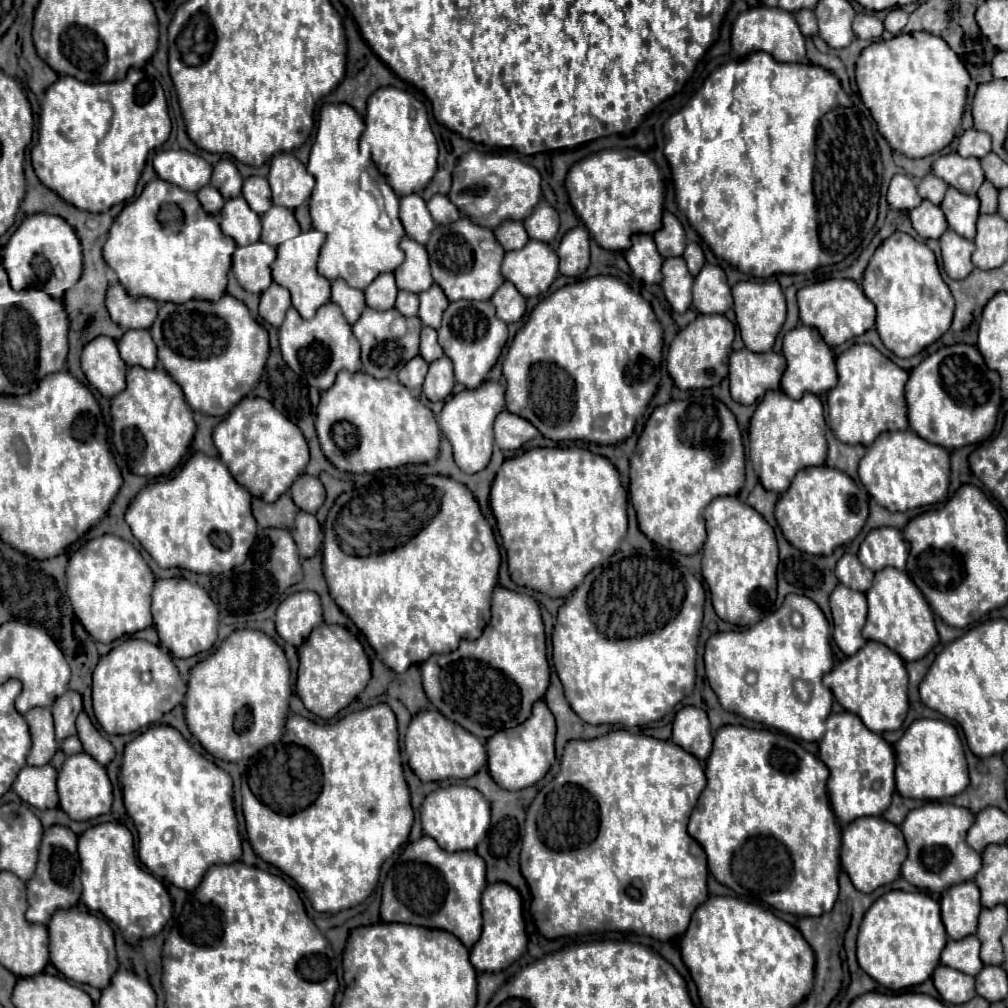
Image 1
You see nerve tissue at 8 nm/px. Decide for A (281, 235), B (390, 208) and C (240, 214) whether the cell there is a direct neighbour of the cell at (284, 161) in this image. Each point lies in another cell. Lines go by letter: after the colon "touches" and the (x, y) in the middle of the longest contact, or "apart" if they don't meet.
A: touches (283, 207)
B: touches (313, 179)
C: apart

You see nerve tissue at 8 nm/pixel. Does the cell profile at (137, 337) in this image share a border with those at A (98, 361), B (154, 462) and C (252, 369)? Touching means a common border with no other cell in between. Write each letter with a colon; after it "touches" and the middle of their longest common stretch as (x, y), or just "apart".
A: touches (120, 355)
B: touches (142, 367)
C: touches (155, 345)

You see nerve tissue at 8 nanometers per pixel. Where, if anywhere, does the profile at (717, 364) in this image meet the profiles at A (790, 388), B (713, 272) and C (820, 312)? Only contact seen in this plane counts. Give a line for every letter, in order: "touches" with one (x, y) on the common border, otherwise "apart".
A: apart
B: touches (710, 313)
C: apart

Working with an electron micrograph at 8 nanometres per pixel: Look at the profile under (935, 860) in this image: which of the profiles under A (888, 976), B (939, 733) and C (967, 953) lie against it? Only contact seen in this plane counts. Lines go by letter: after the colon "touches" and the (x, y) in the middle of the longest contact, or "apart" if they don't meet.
A: touches (928, 892)
B: touches (935, 800)
C: apart

